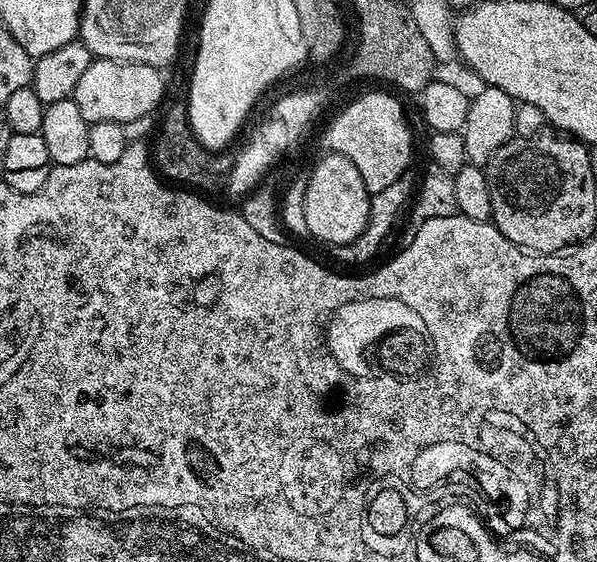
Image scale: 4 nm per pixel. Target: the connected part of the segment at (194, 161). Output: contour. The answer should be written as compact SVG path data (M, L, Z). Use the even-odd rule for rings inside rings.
M180 102L180 104L172 104L168 109L166 108L159 113L159 116L161 115L160 120L158 116L158 123L154 128L156 141L151 141L150 144L150 156L158 169L159 175L165 181L179 182L184 186L216 184L218 182L220 184L229 173L229 157L226 158L224 154L217 154L215 151L200 145L188 121L187 103ZM176 180L181 180L181 182Z

